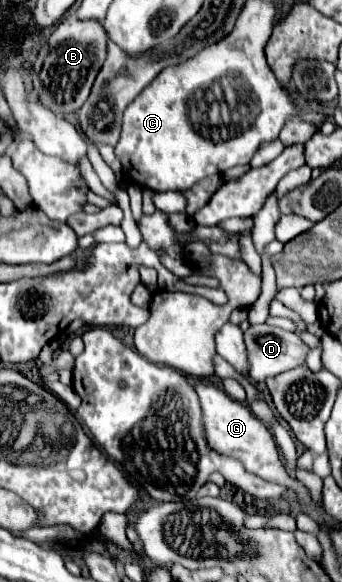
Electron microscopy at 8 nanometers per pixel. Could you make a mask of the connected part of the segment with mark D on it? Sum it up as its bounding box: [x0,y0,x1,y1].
[245,325,309,381]

